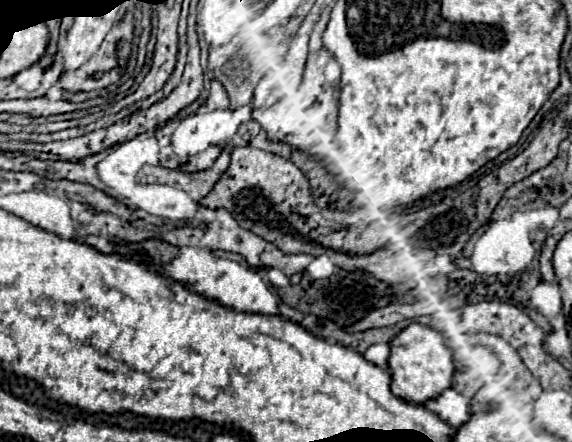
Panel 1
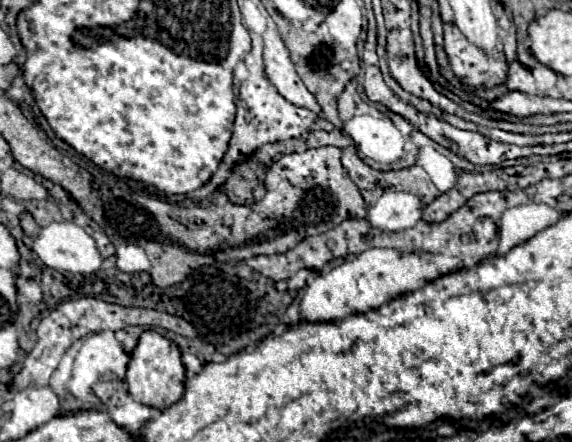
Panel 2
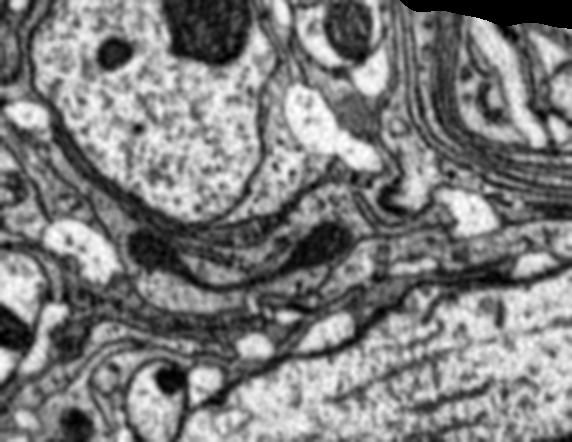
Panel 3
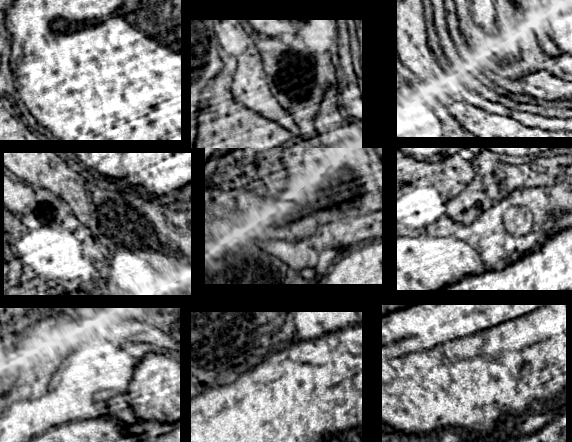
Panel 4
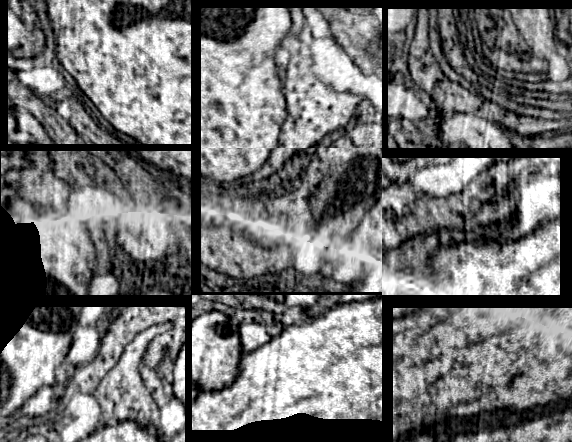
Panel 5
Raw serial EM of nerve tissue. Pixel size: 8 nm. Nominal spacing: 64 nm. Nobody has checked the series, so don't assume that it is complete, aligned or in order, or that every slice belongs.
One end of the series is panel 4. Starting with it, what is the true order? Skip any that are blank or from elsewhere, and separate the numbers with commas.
4, 2, 1, 5, 3

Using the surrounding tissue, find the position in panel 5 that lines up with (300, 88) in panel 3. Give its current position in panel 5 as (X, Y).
(322, 35)

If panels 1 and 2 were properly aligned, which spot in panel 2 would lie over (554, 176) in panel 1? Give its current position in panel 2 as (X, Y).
(18, 171)

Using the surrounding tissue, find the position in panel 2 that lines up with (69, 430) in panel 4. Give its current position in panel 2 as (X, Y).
(74, 418)

